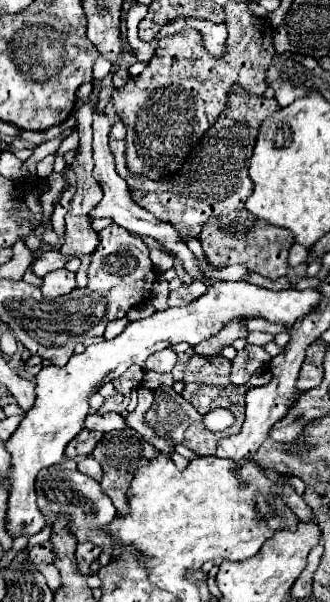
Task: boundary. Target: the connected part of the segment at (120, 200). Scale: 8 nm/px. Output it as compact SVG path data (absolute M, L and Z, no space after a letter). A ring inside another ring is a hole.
M93 92L89 94L89 100L87 100L87 102L89 102L91 108L93 108L93 162L95 162L93 176L95 176L95 180L97 180L97 182L101 184L101 188L103 188L103 200L89 212L89 218L91 218L91 220L95 220L95 218L109 218L109 220L113 220L117 226L123 226L125 230L129 230L131 234L137 234L137 236L151 236L151 238L159 240L165 250L169 250L171 254L175 254L175 256L183 262L183 266L185 266L185 270L187 270L187 274L189 274L191 278L205 278L203 272L199 272L197 262L195 262L191 250L187 248L187 244L179 240L175 228L173 228L171 224L165 224L165 222L155 220L155 216L151 216L147 210L143 210L141 206L137 206L137 204L133 202L125 180L115 172L113 154L111 154L111 150L109 150L111 120L107 118L107 114L103 114L103 112L97 110L97 96L95 96Z

